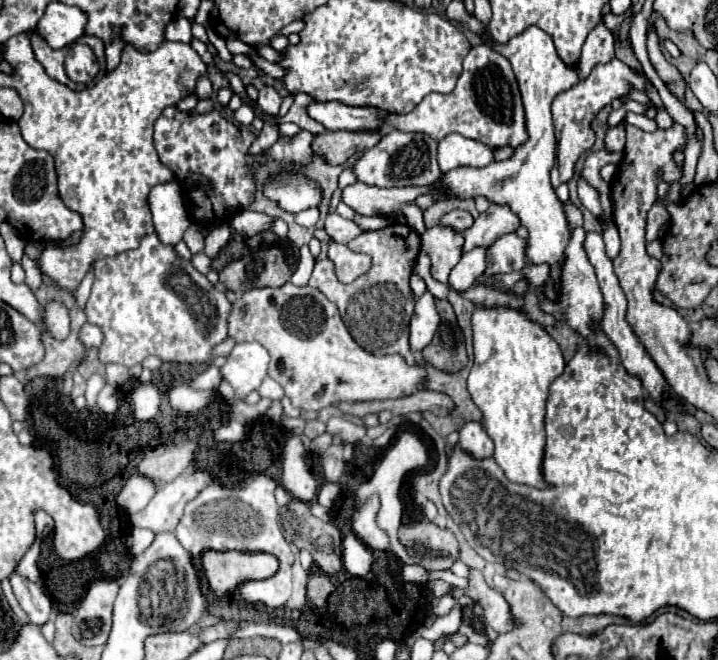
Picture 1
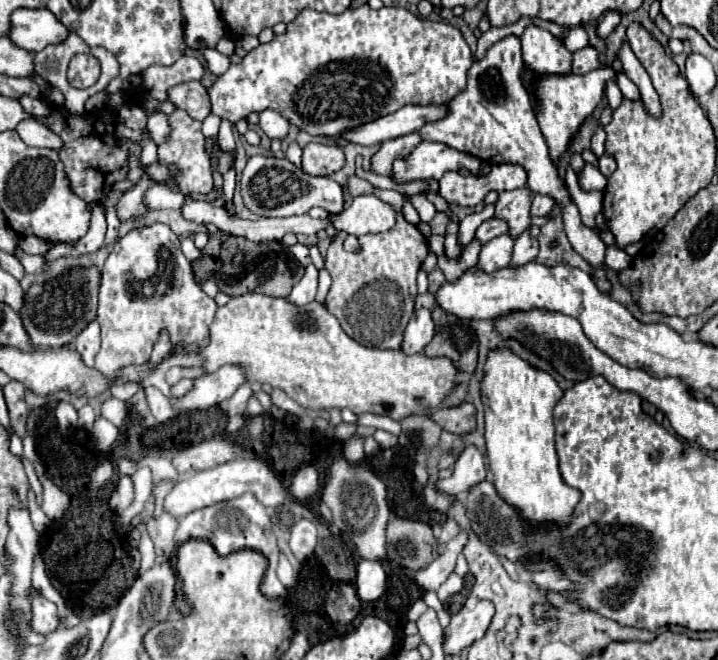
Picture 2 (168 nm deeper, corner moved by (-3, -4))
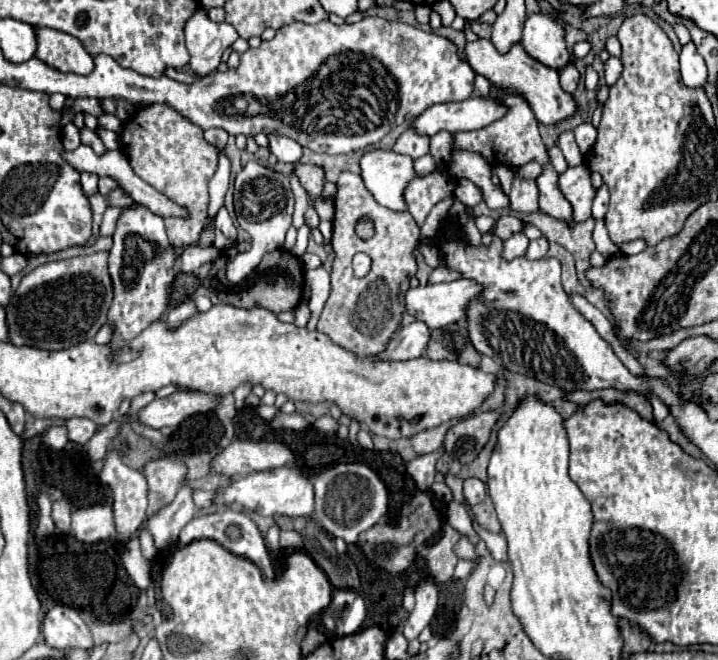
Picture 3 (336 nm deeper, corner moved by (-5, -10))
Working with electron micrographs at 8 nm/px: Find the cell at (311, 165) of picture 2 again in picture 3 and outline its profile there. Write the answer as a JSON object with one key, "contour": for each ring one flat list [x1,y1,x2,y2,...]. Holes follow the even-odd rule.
{"contour":[[297,163,293,173,299,177,299,183,303,185,303,189,315,197,315,195,321,195,323,191,323,183,325,183,325,177,323,177,323,169,317,167,317,165,305,165,305,163]]}

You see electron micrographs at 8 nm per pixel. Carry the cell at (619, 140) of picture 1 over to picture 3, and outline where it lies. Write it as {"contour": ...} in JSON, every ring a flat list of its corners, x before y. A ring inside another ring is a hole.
{"contour":[[601,187,601,189,597,191,597,195,595,195,591,217,593,217,593,219,603,219,603,217,605,217,605,213,607,213,607,203,609,203,607,187]]}

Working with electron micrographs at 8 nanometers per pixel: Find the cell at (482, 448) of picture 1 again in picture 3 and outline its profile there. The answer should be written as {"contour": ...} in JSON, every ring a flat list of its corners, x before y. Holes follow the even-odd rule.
{"contour":[[465,479,463,483,463,495,471,505,477,505,485,499,485,485,479,479]]}

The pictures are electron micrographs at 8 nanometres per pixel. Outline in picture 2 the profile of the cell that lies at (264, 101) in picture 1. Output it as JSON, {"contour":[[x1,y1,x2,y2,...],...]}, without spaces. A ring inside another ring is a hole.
{"contour":[[265,109,259,113,259,125,271,139,283,139,289,131,289,121,273,109]]}

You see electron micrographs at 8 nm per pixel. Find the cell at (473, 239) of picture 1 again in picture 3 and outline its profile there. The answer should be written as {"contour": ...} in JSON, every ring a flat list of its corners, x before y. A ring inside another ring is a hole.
{"contour":[[515,175,509,199,511,199,511,209,535,213,539,209,539,203,537,203,539,189,537,189,535,179,523,179,523,177]]}

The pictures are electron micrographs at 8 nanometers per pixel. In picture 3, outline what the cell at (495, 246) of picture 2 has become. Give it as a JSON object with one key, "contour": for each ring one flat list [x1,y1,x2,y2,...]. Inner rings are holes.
{"contour":[[515,233,511,239,507,239,507,241,505,241,503,257,505,257,507,261,511,261,511,259,515,259,515,257,525,255,527,245,529,245,529,239,525,237,525,233]]}

